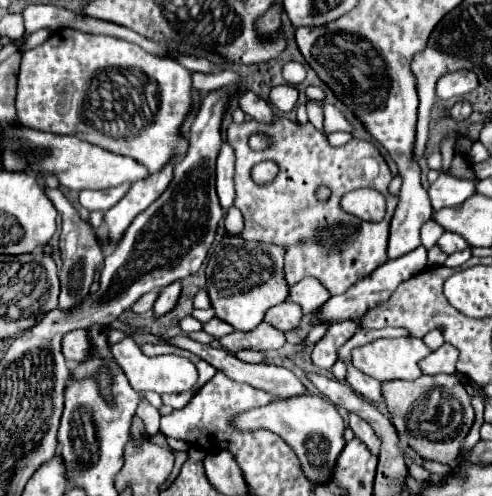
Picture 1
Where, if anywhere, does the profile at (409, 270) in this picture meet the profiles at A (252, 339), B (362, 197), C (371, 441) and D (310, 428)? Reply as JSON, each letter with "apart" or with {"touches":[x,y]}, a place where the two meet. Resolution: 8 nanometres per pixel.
{"A":"apart","B":"apart","C":"apart","D":"apart"}

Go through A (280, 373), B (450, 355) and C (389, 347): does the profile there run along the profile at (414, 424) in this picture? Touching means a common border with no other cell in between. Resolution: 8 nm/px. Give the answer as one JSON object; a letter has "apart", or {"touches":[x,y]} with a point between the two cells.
{"A":"apart","B":{"touches":[439,373]},"C":{"touches":[402,379]}}

